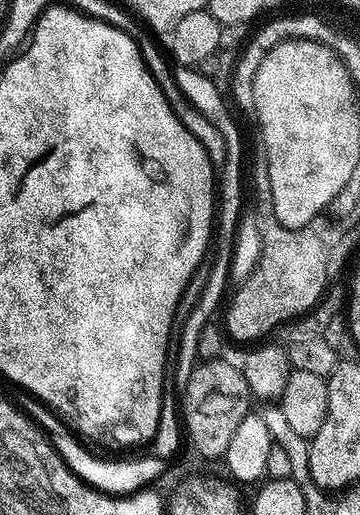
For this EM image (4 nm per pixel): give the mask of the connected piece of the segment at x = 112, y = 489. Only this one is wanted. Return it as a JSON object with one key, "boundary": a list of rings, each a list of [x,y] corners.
{"boundary":[[[33,402],[30,408],[27,408],[28,415],[34,424],[49,437],[49,442],[54,450],[65,460],[65,465],[77,475],[80,480],[100,492],[110,494],[116,493],[119,496],[127,496],[130,492],[140,492],[148,489],[152,480],[157,480],[164,474],[167,468],[166,461],[155,458],[151,454],[145,454],[142,460],[104,460],[101,456],[92,456],[83,445],[82,441],[71,431],[70,425],[66,423],[60,415],[54,414],[46,405],[40,402]]]}

